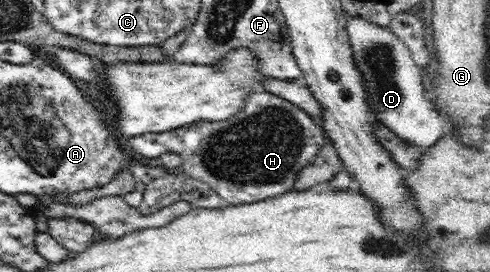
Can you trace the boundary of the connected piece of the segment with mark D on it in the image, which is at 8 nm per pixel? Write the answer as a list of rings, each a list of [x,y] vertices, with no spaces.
[[[347,16],[347,33],[352,45],[353,57],[356,66],[360,69],[364,77],[364,84],[367,90],[367,103],[371,111],[376,115],[380,123],[385,124],[392,132],[414,146],[418,152],[423,155],[431,146],[434,146],[444,132],[450,132],[450,122],[448,116],[440,114],[436,109],[436,103],[426,98],[427,90],[422,85],[422,74],[415,60],[411,57],[410,49],[400,40],[389,27],[380,27],[362,16]]]

